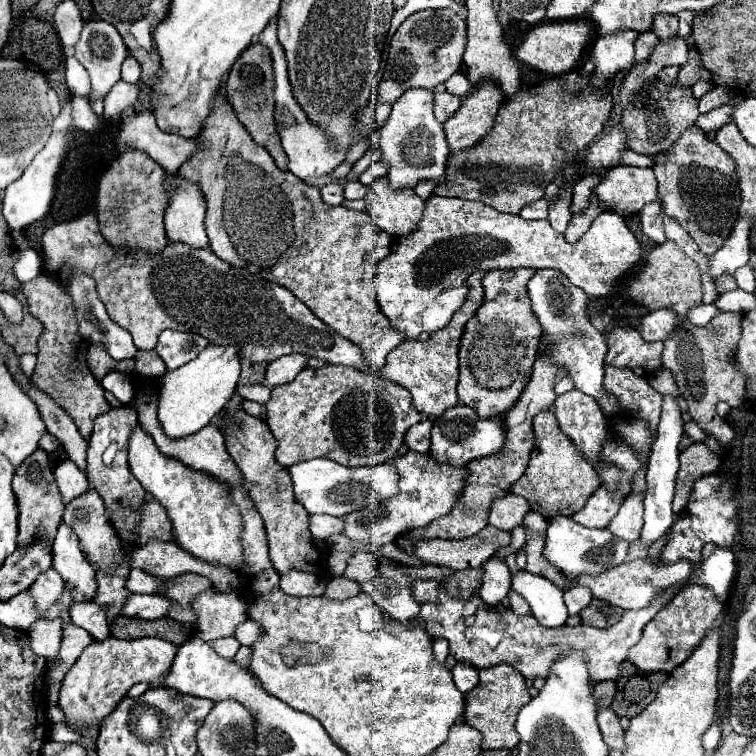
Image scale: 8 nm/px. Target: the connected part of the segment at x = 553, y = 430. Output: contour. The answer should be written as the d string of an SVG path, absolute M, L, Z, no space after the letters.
M551 410L539 412L533 422L535 430L535 446L531 450L531 460L527 464L525 474L515 482L513 494L527 498L531 510L539 512L545 518L553 516L573 516L587 504L591 494L599 488L599 478L593 466L583 458L581 452L571 444L571 440L559 430L555 422L555 414Z

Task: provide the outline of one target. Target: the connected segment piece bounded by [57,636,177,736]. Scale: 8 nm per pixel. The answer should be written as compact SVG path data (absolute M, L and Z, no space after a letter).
M109 636L101 642L91 642L83 654L75 660L61 682L59 706L77 724L85 726L83 736L95 724L99 724L107 714L115 710L127 690L137 682L147 682L151 686L163 684L171 664L175 660L177 646L159 638L139 638L139 640L119 640Z

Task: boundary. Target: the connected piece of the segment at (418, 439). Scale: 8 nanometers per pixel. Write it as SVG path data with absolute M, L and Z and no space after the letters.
M425 418L419 424L415 424L413 428L409 428L407 434L405 434L407 448L413 450L413 452L419 452L419 454L427 454L427 450L431 446L431 442L429 442L429 438L431 438L431 426L433 426L431 420Z

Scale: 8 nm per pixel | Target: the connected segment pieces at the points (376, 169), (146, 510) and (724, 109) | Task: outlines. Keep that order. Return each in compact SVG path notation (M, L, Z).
M381 160L375 162L375 164L373 164L373 166L371 166L363 176L361 176L361 182L363 182L365 186L371 186L379 176L385 176L385 174L387 174L387 170L389 170L387 166L389 166L387 162L385 162L385 164L383 164Z
M147 500L143 504L143 520L139 524L139 544L145 544L149 538L159 538L165 542L171 542L171 528L169 528L169 518L163 510L161 504L155 500Z
M731 98L729 104L721 106L721 108L715 108L715 110L711 110L711 112L701 114L701 116L695 120L695 124L697 124L703 132L719 130L723 124L731 122L731 104L733 104L733 102L735 102L735 98Z

